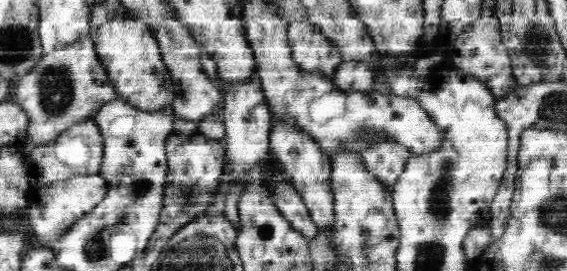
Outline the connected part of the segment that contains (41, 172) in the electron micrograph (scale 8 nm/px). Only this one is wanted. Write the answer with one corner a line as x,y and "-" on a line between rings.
93,119
79,122
66,129
54,142
37,146
25,160
31,180
38,185
71,179
75,175
99,174
103,161
104,139

